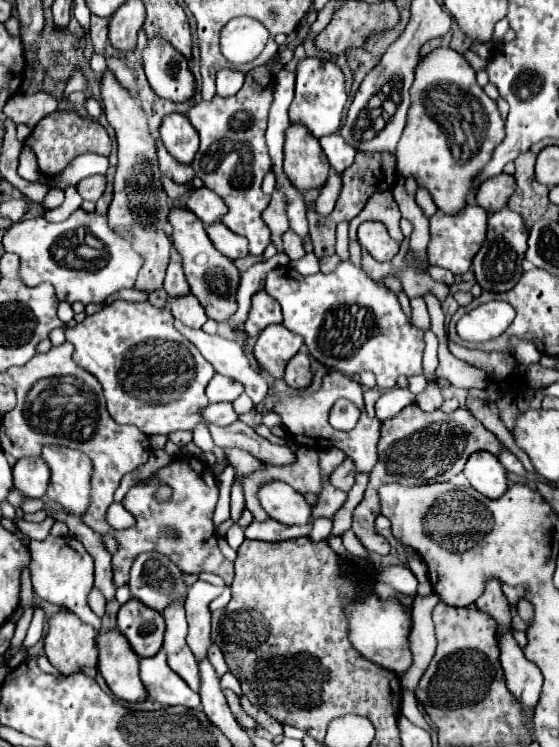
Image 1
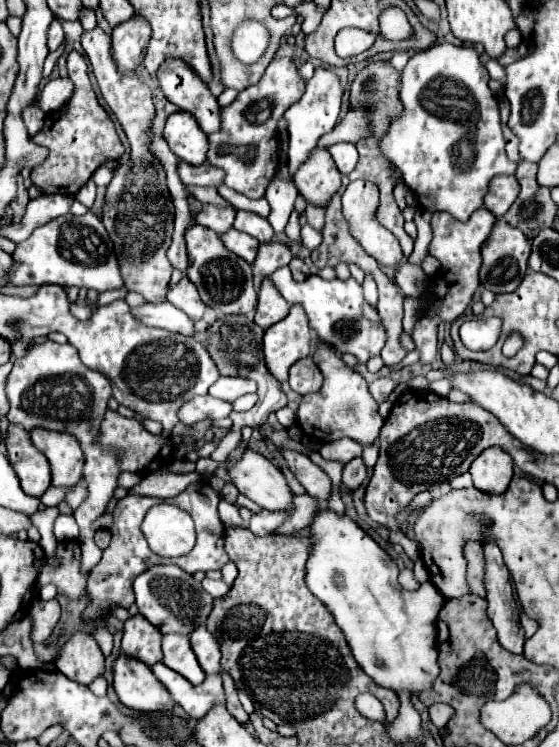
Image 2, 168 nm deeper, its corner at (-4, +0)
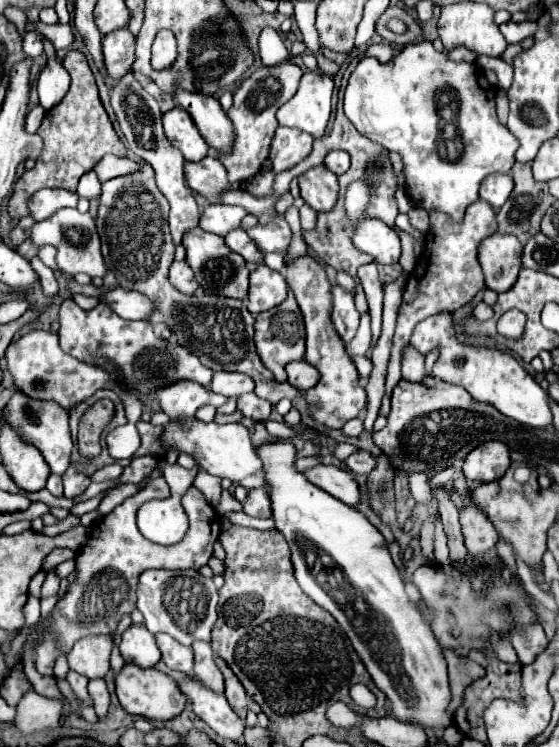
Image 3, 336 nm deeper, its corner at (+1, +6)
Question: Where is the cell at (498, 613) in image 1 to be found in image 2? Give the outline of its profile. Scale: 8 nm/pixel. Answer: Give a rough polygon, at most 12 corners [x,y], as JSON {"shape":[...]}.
{"shape":[[465,543],[467,583],[471,593],[483,597],[481,543]]}

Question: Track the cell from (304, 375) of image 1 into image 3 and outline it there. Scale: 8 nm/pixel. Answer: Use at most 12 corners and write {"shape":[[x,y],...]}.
{"shape":[[304,359],[288,363],[288,383],[306,391],[320,379]]}

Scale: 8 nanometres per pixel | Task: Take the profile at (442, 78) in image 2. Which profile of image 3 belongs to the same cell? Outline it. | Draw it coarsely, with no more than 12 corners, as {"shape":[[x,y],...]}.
{"shape":[[364,57],[344,113],[454,221],[516,137],[476,63]]}

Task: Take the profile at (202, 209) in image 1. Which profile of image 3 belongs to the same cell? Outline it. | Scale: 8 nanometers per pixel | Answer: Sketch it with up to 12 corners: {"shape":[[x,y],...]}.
{"shape":[[210,205],[200,215],[204,231],[226,235],[246,211]]}

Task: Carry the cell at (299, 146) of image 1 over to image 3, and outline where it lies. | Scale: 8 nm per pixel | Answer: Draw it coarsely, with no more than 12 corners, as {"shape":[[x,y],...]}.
{"shape":[[322,163],[298,177],[314,211],[338,199],[336,175]]}

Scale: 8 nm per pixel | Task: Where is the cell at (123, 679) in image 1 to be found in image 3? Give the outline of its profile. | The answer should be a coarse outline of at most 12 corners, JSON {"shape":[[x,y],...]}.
{"shape":[[126,663],[116,695],[132,715],[168,721],[186,697],[156,669]]}

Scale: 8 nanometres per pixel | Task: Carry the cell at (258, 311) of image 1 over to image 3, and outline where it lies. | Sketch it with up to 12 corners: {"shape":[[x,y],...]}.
{"shape":[[266,265],[250,275],[248,311],[258,315],[286,299],[284,277]]}

